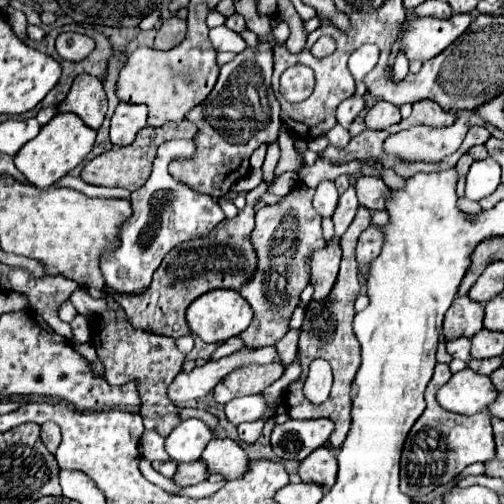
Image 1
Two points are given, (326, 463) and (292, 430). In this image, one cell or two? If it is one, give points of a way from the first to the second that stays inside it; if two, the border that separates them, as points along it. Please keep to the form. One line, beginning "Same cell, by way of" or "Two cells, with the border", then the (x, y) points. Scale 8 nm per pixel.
Two cells, with the border (301, 462), (303, 461), (303, 459), (306, 459), (311, 453), (313, 453), (313, 451), (316, 451), (318, 448), (327, 445)

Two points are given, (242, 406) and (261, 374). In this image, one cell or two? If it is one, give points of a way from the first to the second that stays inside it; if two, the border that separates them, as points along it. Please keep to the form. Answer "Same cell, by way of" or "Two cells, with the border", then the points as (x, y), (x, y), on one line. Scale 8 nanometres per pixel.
Two cells, with the border (224, 407), (229, 401), (231, 401), (231, 399), (236, 399), (237, 397), (242, 396), (262, 394)

